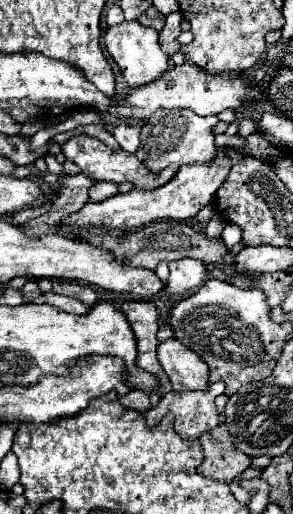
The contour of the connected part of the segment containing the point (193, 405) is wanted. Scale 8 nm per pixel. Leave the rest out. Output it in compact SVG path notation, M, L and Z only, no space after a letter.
M212 382L206 392L170 392L152 410L148 410L148 426L156 426L166 412L174 414L174 430L182 438L200 438L218 424L218 408L214 400L224 394L224 382Z

